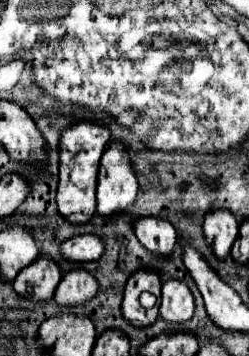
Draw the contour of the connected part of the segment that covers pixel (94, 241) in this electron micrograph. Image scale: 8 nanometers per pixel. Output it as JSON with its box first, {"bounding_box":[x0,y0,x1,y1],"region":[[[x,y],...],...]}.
{"bounding_box":[61,233,105,261],"region":[[[95,233],[75,235],[61,245],[61,253],[69,261],[97,261],[103,255],[103,251],[105,243],[101,235]]]}

